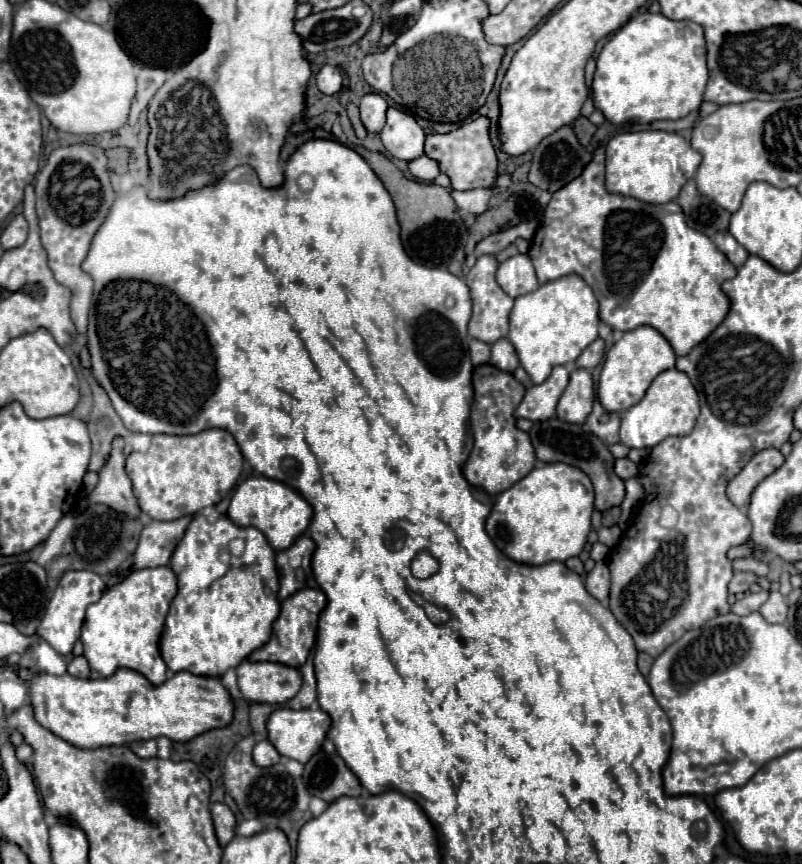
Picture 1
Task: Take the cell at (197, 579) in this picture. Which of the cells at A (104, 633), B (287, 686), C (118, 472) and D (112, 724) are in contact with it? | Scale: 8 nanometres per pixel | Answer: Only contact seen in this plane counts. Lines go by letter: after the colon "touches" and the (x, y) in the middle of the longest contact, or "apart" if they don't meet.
A: touches (167, 615)
B: touches (241, 661)
C: apart
D: touches (197, 674)

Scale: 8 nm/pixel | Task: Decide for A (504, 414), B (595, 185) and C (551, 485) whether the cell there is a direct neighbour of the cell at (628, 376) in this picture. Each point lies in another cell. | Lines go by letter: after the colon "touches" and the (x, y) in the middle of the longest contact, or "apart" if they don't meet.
A: apart
B: touches (657, 330)
C: apart

